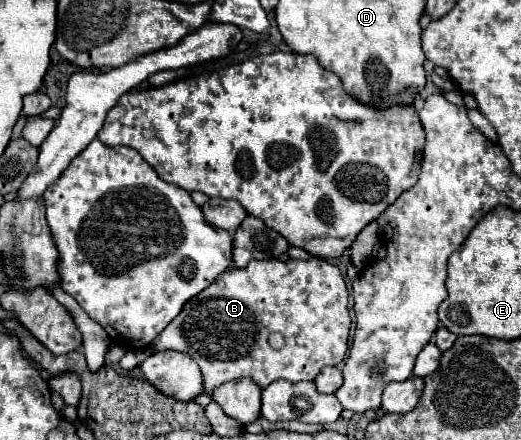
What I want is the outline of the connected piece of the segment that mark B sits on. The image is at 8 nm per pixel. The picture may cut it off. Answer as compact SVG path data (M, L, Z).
M309 258L309 260L255 260L251 262L247 268L229 268L225 270L207 290L199 292L195 298L191 298L191 302L187 302L181 310L181 314L175 318L175 322L171 322L171 326L167 326L167 330L163 330L163 334L159 334L159 338L155 338L153 342L153 350L161 352L161 350L179 350L189 354L201 368L203 372L203 388L205 392L211 392L213 388L217 388L219 384L227 382L227 380L239 380L239 378L253 378L261 388L265 388L267 384L275 382L275 380L289 380L289 382L301 382L301 380L315 380L315 376L319 374L321 368L325 366L337 366L339 362L343 362L345 352L347 352L347 342L349 342L349 330L351 330L351 318L349 318L349 308L347 308L347 286L345 280L339 272L337 266L331 266L329 262L321 260L321 258Z

